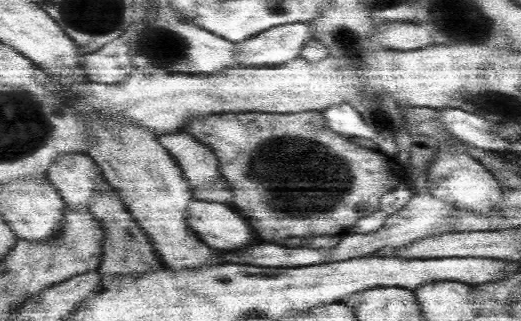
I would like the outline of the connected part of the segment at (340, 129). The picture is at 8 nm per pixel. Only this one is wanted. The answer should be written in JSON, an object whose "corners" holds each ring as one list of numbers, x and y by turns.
{"corners":[[348,103,333,105,321,112,326,124,335,133,341,133,343,136,349,135,349,137,365,137,369,140,373,137,373,128,363,121,357,109,353,109]]}

